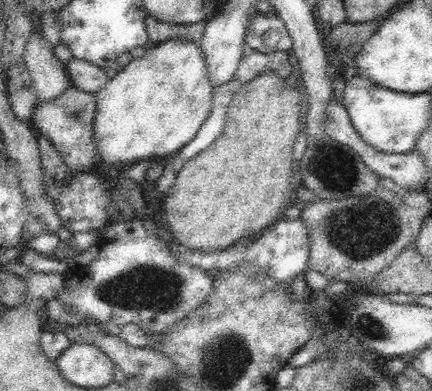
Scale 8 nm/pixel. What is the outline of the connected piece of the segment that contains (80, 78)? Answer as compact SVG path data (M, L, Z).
M71 58L65 64L71 85L87 93L99 91L108 81L105 70L84 59Z

